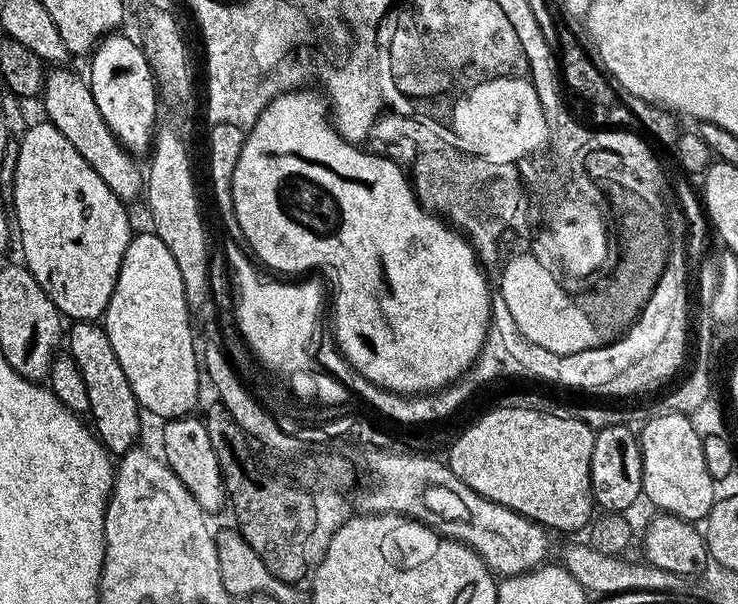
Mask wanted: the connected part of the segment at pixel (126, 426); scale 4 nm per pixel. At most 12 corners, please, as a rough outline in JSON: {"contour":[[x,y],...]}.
{"contour":[[96,322],[66,332],[91,427],[113,457],[137,447],[142,409]]}

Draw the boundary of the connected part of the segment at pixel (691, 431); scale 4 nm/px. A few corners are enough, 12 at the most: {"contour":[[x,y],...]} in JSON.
{"contour":[[682,413],[639,429],[643,495],[689,522],[718,498]]}

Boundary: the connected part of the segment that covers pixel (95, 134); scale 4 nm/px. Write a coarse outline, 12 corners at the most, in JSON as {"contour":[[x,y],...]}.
{"contour":[[49,71],[47,123],[118,199],[145,173],[99,114],[89,81]]}

